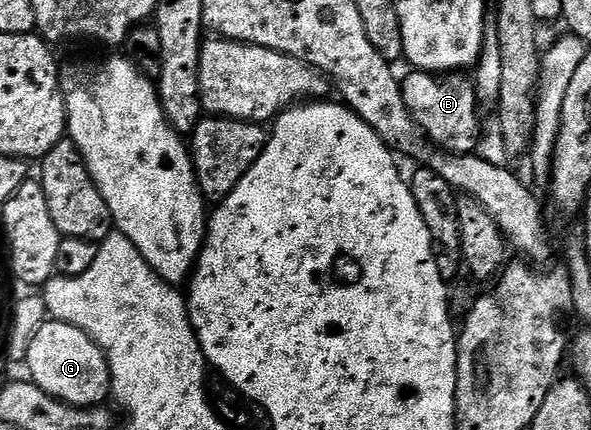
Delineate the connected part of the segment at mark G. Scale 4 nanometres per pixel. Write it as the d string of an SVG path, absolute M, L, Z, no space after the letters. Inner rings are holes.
M46 321L36 329L27 349L25 367L31 370L30 382L45 389L45 393L49 393L54 399L60 399L62 403L72 403L75 407L94 407L102 404L103 398L105 400L108 398L111 390L111 374L107 368L107 358L103 356L103 351L79 327L68 323Z

